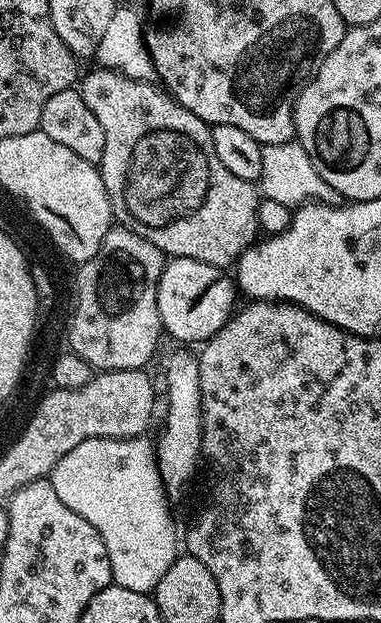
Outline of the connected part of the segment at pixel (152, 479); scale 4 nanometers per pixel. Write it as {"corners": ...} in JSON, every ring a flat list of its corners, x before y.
{"corners":[[136,436,130,440,91,438,87,442,79,442,71,454,63,454,63,458,59,458,51,479,60,500,75,510,79,518,91,522,99,538,103,538,107,558,111,558,113,584,123,590,152,593,159,586,159,578,171,570,171,562,175,562,179,555,179,528,177,532,173,516,169,513,170,497,162,485,161,475,157,473,154,441]]}

